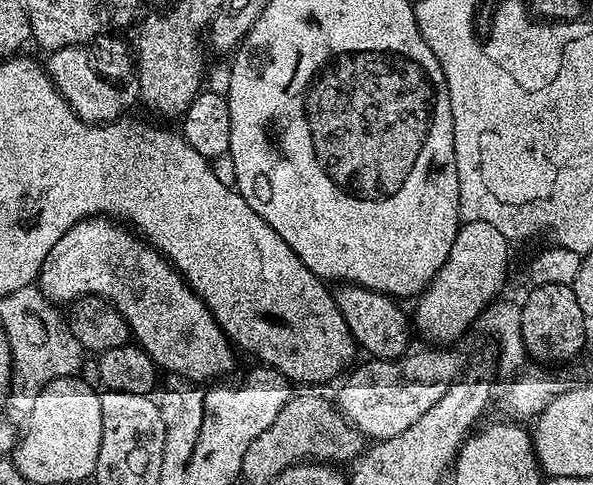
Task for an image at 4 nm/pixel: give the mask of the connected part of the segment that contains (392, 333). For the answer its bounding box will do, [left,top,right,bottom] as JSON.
[332,282,412,360]

